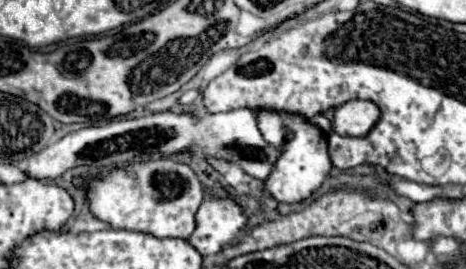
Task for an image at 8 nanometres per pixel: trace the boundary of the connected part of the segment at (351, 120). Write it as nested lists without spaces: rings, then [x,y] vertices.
[[[347,101],[335,107],[333,113],[333,131],[339,135],[365,135],[379,119],[379,109],[371,101]]]

